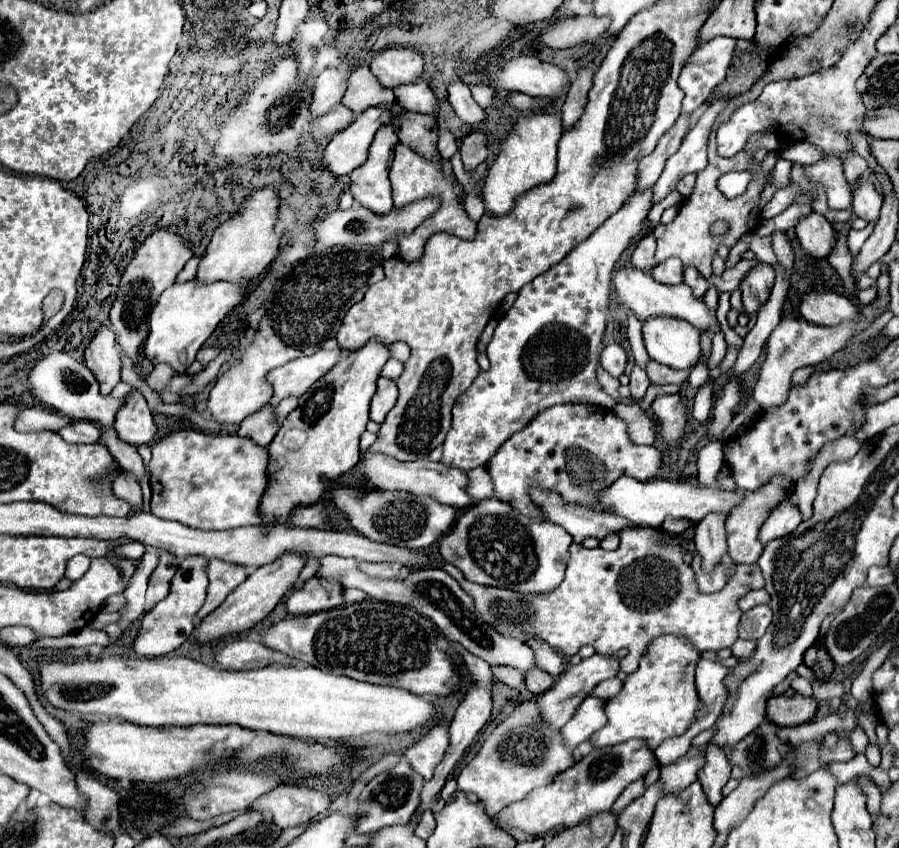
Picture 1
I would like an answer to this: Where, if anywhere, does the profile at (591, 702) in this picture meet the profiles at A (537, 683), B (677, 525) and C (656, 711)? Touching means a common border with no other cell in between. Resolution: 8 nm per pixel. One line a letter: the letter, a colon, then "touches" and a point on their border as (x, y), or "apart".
A: apart
B: apart
C: touches (603, 726)

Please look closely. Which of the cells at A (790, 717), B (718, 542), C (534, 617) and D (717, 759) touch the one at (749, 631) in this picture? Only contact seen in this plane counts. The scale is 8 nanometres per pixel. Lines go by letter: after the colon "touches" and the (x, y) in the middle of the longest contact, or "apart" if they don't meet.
A: apart
B: apart
C: touches (737, 624)
D: apart

